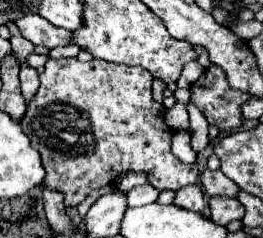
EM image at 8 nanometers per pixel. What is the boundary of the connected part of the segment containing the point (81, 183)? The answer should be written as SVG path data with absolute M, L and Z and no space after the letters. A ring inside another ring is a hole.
M77 57L49 59L45 71L39 75L41 87L27 105L25 117L19 121L23 133L31 145L41 153L43 167L47 171L45 187L59 191L65 197L65 205L79 205L85 197L97 189L113 185L119 175L129 171L149 173L149 183L157 189L181 189L199 179L199 169L194 164L177 161L171 153L173 129L165 123L165 105L157 103L151 93L153 75L139 67L127 67L109 63L103 59L91 59L87 63Z

